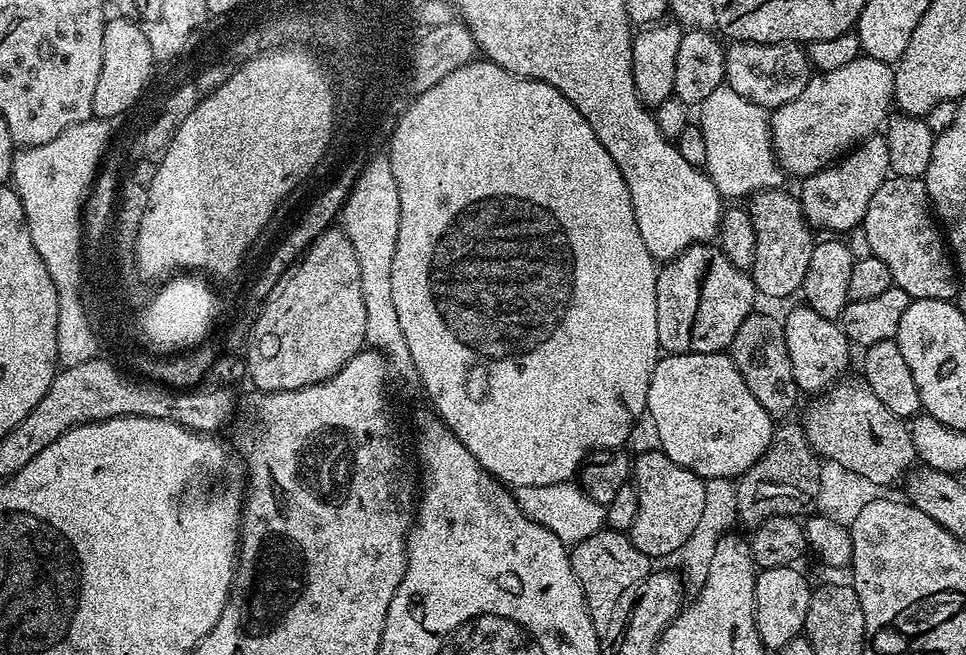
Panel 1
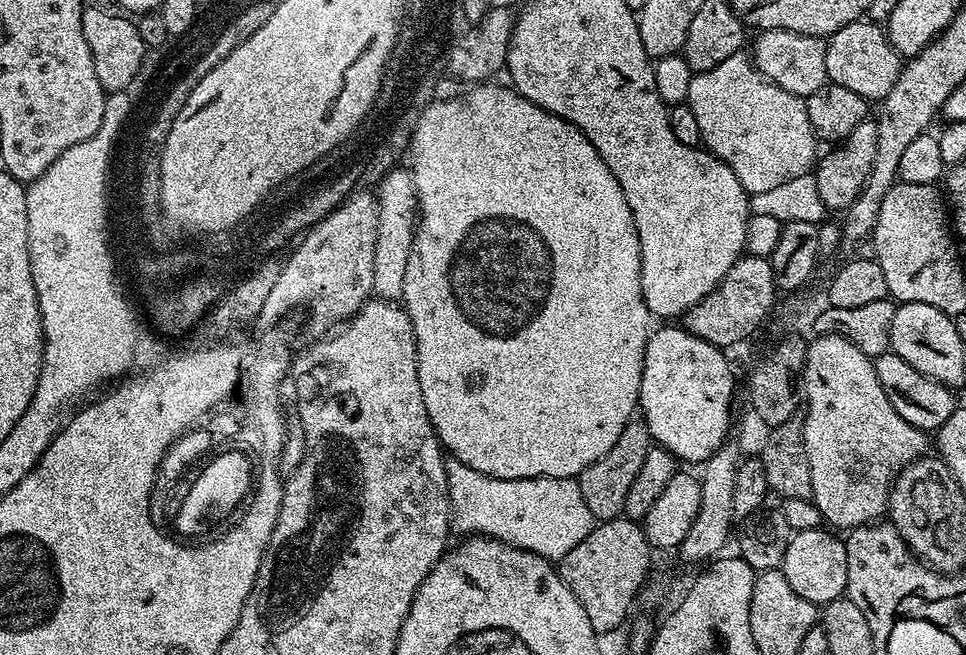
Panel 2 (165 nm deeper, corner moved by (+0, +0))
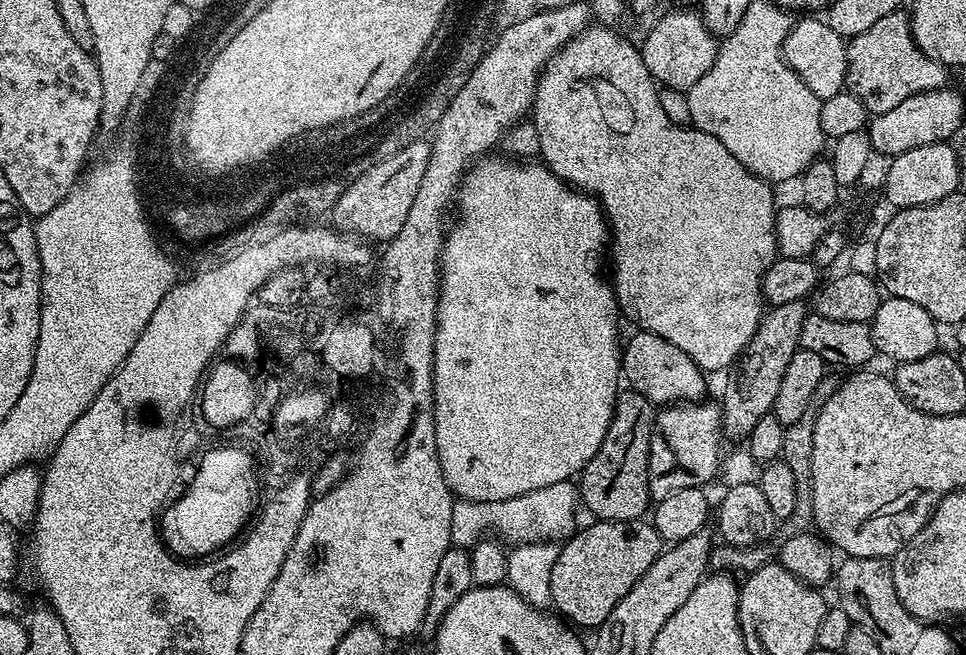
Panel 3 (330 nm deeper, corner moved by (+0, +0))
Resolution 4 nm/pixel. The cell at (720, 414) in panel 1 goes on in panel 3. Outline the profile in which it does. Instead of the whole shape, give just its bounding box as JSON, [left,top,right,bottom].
[620,330,705,406]

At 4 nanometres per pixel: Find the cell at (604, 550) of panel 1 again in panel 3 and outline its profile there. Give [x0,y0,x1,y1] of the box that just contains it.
[550,518,662,630]

